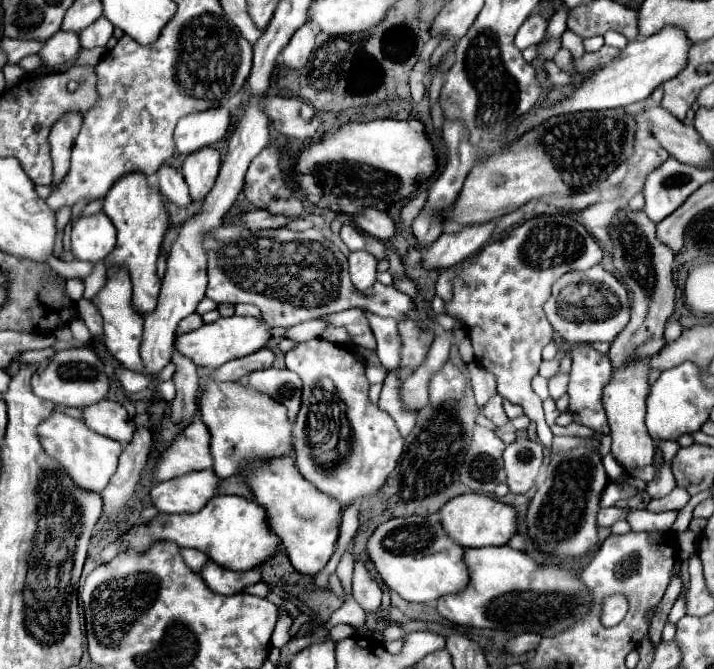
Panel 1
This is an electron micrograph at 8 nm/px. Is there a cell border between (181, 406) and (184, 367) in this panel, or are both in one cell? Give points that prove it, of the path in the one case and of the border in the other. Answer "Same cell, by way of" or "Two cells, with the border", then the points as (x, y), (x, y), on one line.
Same cell, by way of (179, 405)

